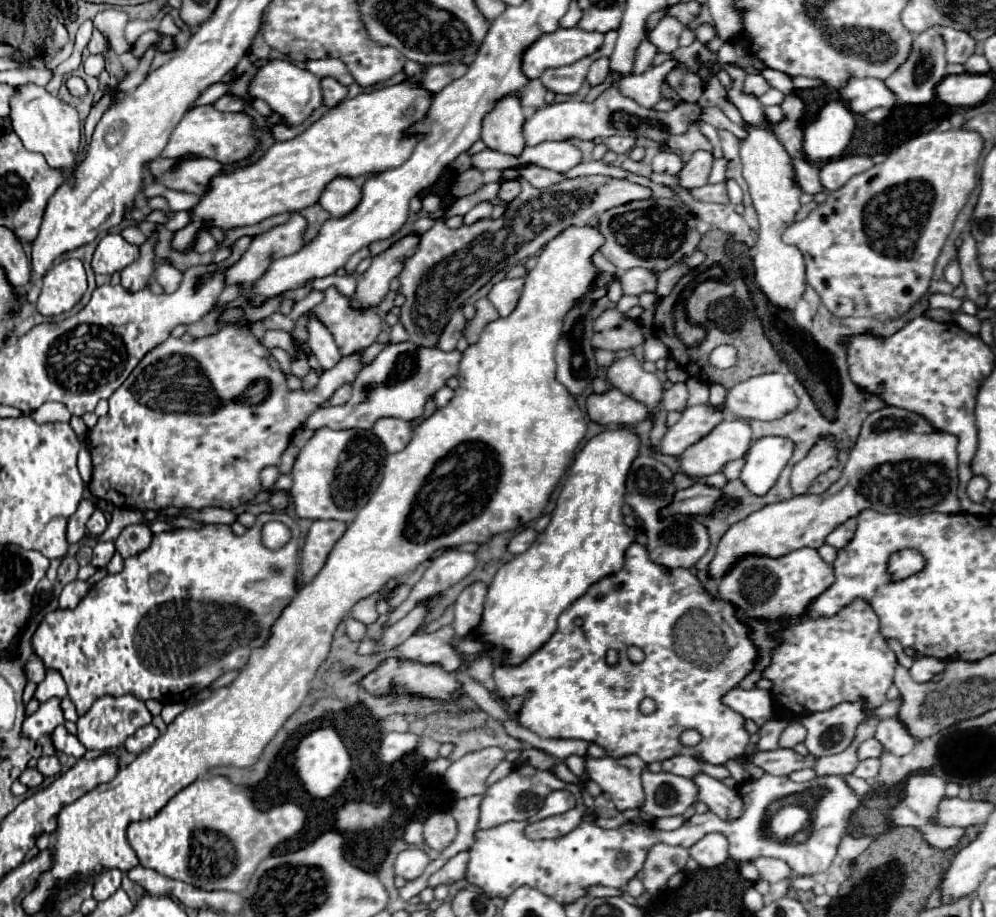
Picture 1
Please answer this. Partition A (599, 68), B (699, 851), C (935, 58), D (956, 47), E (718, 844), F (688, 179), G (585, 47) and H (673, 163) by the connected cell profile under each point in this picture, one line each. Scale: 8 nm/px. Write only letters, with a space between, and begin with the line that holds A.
A
B E
C
D
F
G
H

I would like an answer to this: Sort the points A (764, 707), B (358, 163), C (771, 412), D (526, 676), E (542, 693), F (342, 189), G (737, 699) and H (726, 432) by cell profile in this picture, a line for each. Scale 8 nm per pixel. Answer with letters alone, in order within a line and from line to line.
A G
B
C
D E
F
H

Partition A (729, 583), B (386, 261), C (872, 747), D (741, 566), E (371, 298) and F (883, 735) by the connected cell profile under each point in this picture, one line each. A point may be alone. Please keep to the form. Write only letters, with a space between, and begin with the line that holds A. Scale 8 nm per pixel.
A D
B E
C
F

